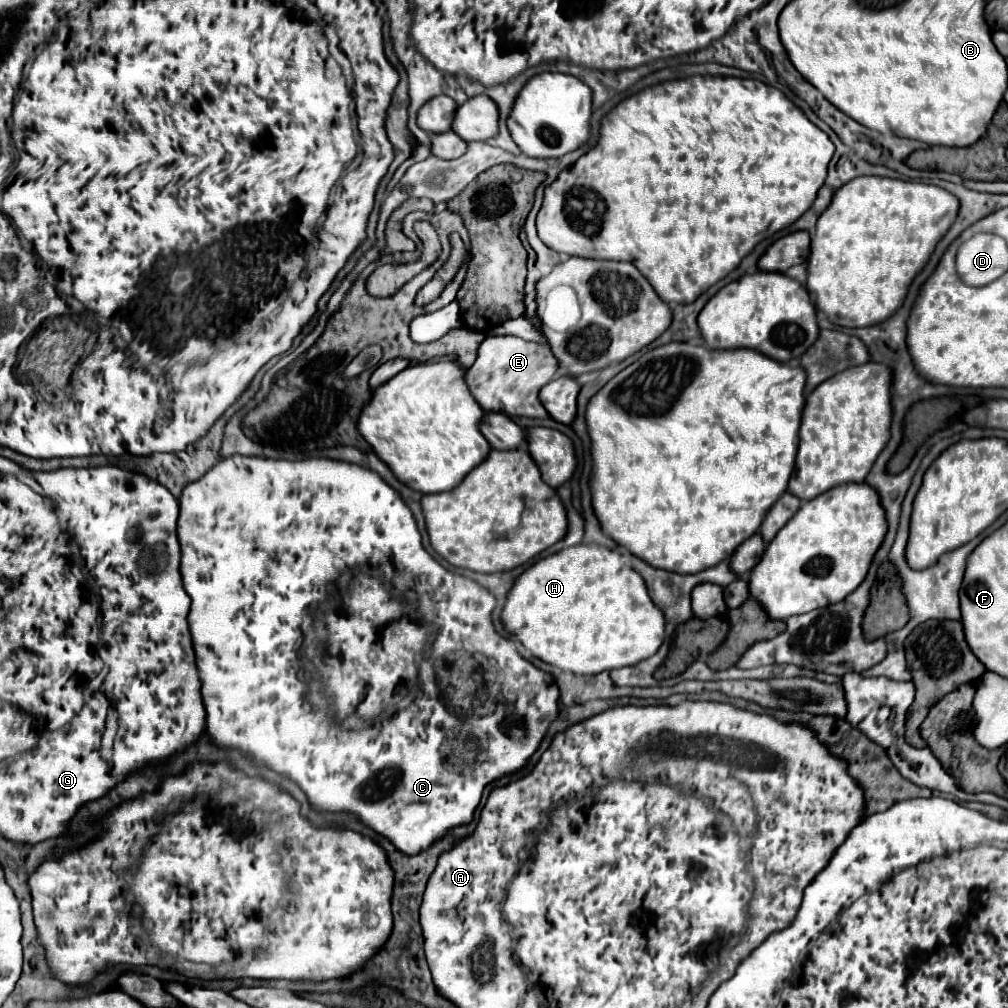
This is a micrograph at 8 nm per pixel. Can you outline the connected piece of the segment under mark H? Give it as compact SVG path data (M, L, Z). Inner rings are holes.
M587 543L567 547L525 569L507 593L501 623L505 631L515 635L533 657L569 673L601 673L635 665L657 651L663 643L665 631L663 613L653 605L645 581L629 567L627 559L607 547Z

